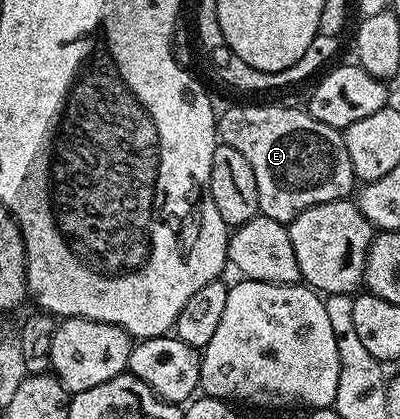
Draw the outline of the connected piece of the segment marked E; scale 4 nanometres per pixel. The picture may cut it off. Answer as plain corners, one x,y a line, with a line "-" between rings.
239,104
224,112
222,109
217,116
218,139
233,146
233,150
241,150
245,162
253,169
253,178
257,178
260,213
286,225
301,210
348,199
357,188
342,131
317,122
310,112
299,108
286,108
283,104

